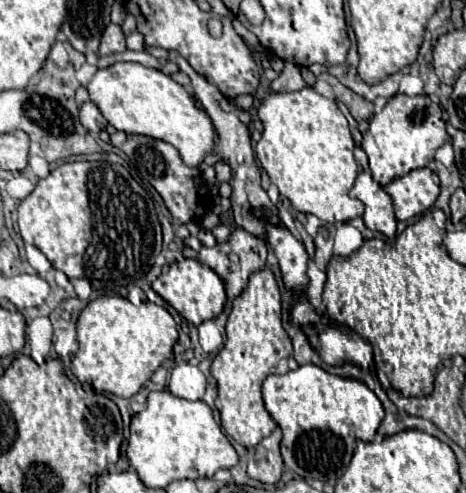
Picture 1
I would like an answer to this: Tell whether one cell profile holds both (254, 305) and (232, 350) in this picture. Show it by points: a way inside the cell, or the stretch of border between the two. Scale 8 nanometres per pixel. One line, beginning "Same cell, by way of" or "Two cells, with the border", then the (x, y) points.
Same cell, by way of (253, 333)

